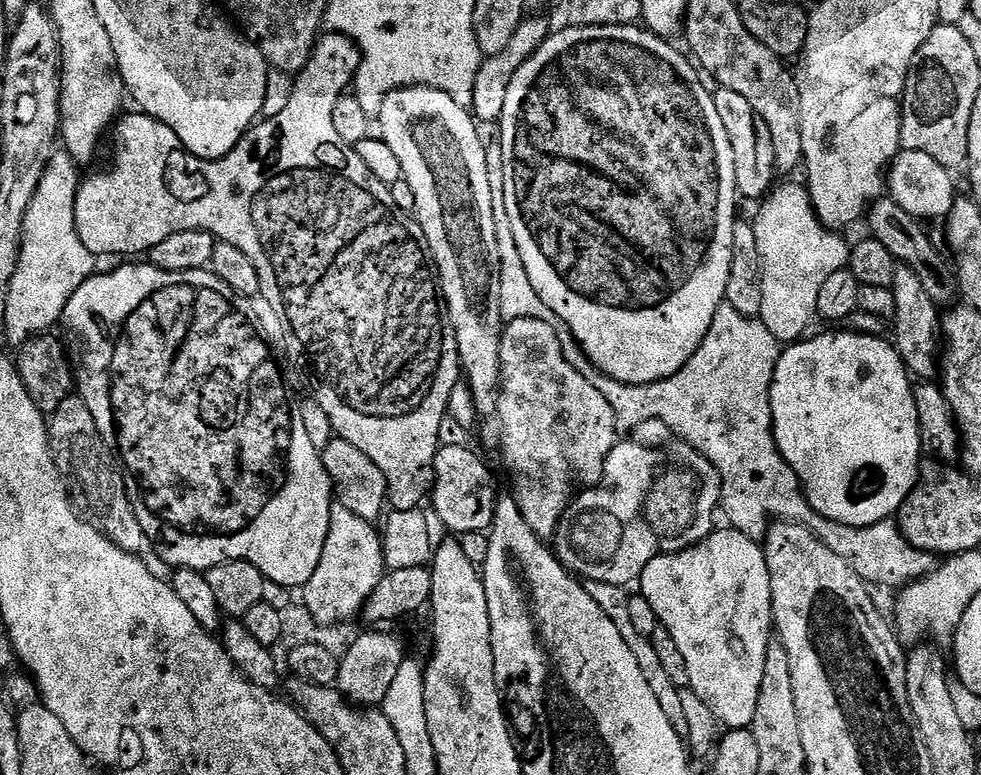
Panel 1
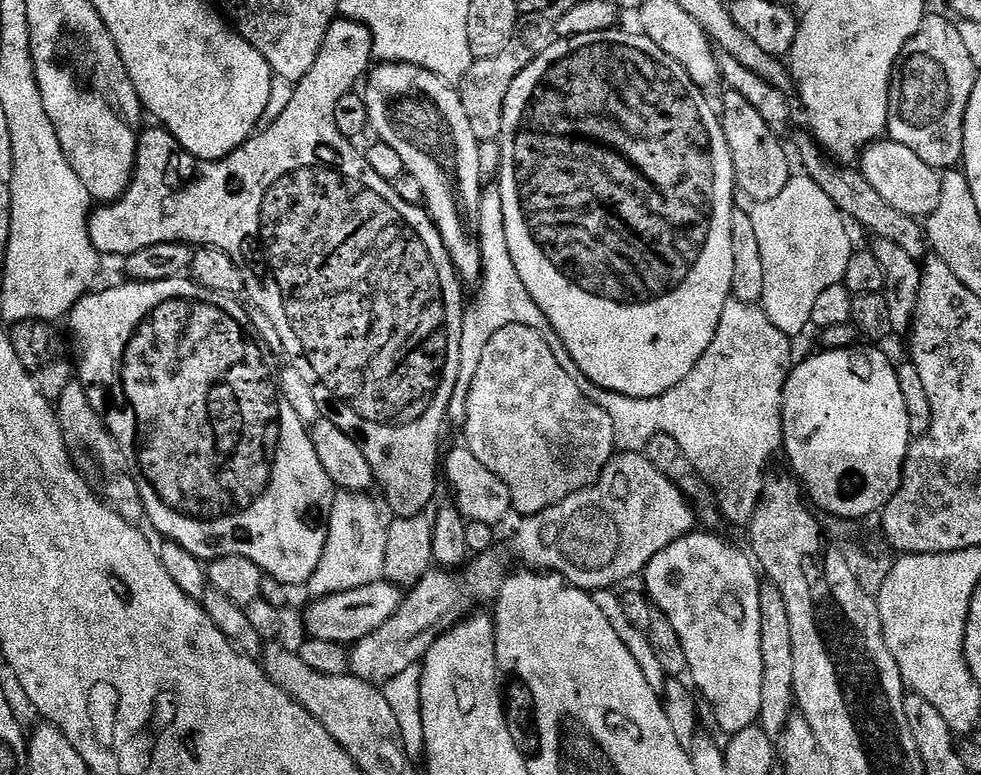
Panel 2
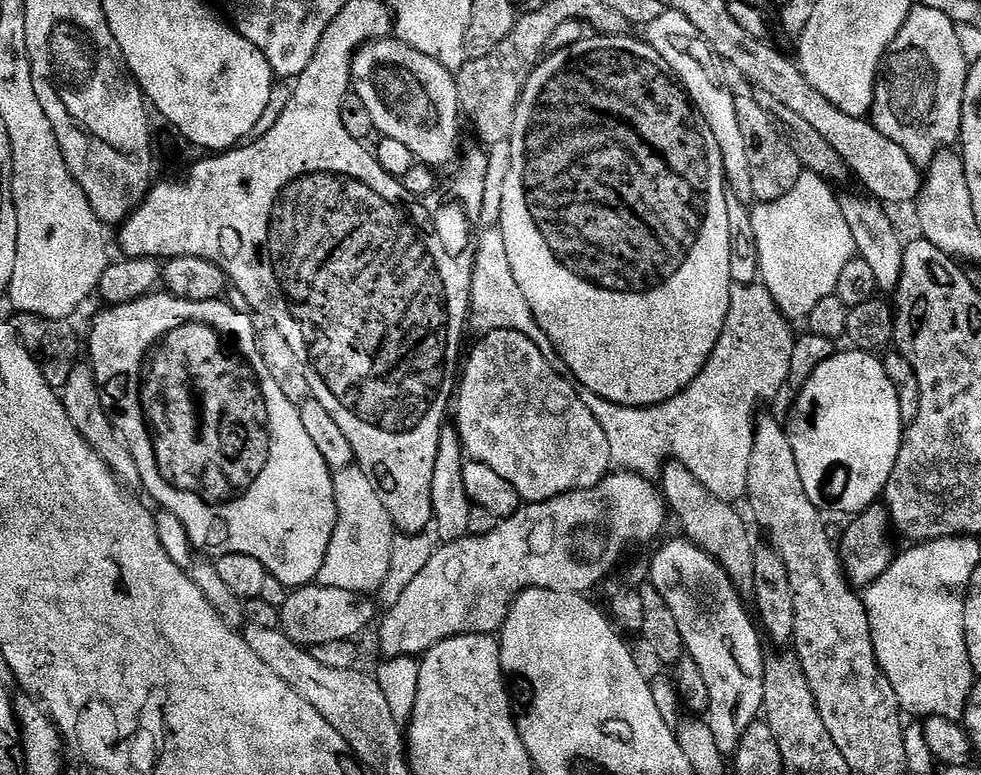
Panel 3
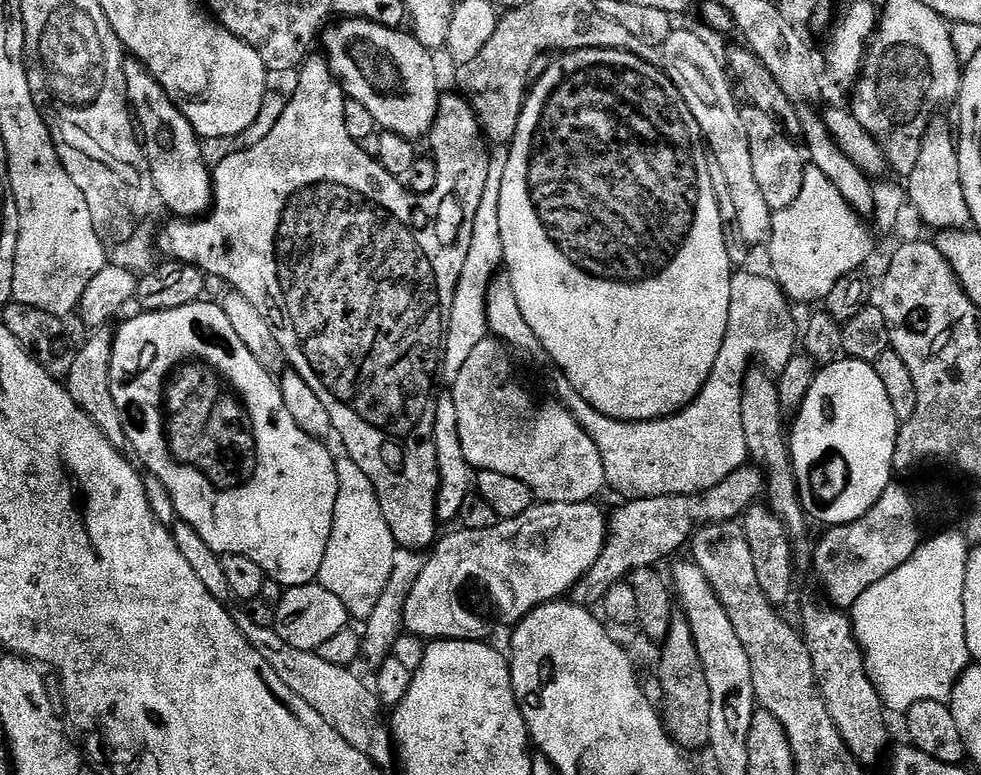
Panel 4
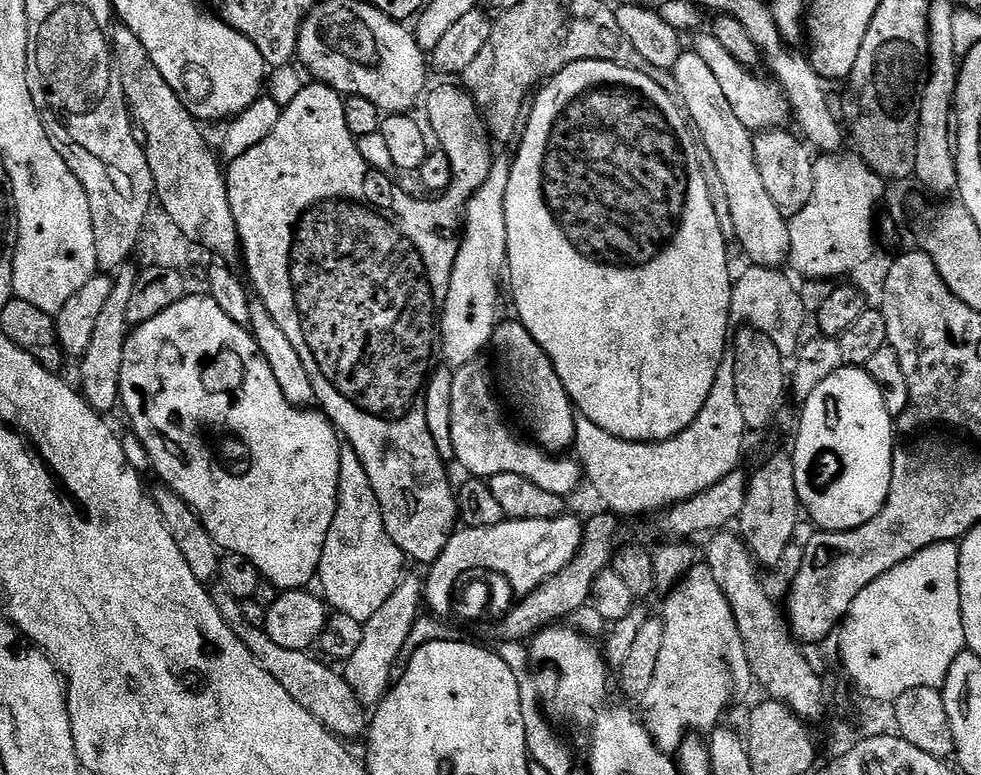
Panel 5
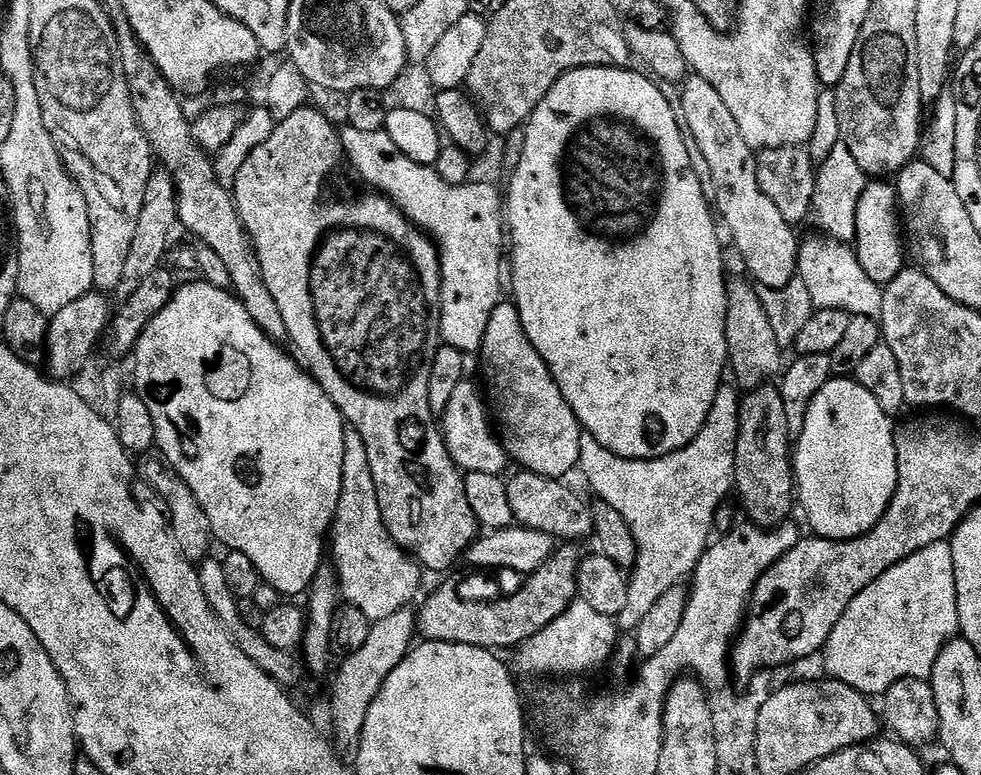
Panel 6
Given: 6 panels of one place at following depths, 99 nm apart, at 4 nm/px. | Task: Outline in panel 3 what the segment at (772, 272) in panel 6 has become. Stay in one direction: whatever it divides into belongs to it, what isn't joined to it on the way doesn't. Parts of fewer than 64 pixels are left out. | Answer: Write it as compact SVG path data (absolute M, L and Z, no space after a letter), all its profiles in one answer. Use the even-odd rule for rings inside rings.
M665 10L658 18L654 18L654 22L646 26L646 32L648 45L662 54L666 66L670 66L670 70L688 93L692 105L699 110L702 118L706 118L706 126L710 126L710 134L714 134L714 142L718 142L718 150L722 150L727 187L732 189L743 204L751 205L750 162L746 159L746 142L742 139L742 130L738 127L736 96L724 85L724 80L716 69L716 51L712 49L710 42L706 42L698 26L690 22L690 18L671 10Z

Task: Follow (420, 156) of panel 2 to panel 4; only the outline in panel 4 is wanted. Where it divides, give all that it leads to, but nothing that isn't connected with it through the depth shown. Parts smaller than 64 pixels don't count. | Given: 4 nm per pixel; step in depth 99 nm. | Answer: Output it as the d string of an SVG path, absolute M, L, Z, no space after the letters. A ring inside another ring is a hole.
M347 19L341 21L340 23L342 24L338 24L334 28L332 28L333 26L328 26L323 29L322 48L324 44L324 49L322 49L322 52L328 61L328 65L330 66L332 73L334 73L336 75L336 79L339 80L340 86L344 90L345 97L350 100L362 102L362 104L366 106L366 109L370 110L370 113L376 119L377 125L379 125L383 131L393 132L399 136L405 136L406 139L413 142L419 141L419 136L426 135L428 131L433 131L433 129L436 128L436 115L438 114L440 98L442 95L442 89L440 89L440 80L438 77L436 77L436 64L434 61L432 61L433 53L429 51L429 49L423 48L423 46L416 41L415 35L409 34L407 31L404 33L404 30L401 30L400 28L387 28L386 26L375 24L369 20Z

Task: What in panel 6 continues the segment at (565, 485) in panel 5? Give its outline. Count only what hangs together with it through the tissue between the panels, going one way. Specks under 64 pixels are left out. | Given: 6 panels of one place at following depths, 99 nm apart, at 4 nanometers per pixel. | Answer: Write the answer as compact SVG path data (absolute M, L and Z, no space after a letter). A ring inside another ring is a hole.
M465 378L458 382L450 402L446 402L446 410L442 417L442 435L446 450L461 473L477 472L498 476L505 471L503 468L510 464L508 451L504 449L499 435L494 431L489 405L485 397L483 400L479 390L471 384L471 379Z

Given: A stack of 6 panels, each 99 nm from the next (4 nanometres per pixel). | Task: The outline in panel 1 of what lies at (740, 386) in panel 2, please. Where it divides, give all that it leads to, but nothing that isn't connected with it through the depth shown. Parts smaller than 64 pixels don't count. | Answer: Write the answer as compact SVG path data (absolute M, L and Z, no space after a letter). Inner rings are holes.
M492 142L486 147L486 170L490 174L490 202L494 206L494 238L498 244L500 259L500 275L498 277L498 303L501 321L518 318L538 318L538 322L555 325L557 323L554 310L538 298L534 286L530 286L526 270L522 266L522 258L518 254L518 246L514 242L514 230L510 230L510 214L506 214L506 198L504 197L504 175L502 174L502 150L499 143ZM720 304L702 346L698 346L690 362L686 362L678 374L653 384L623 384L603 376L588 361L570 329L557 327L556 337L566 362L610 402L617 429L630 430L650 418L658 418L658 422L670 426L673 437L689 444L712 463L720 475L723 519L725 516L728 519L725 521L742 534L760 542L773 522L801 524L830 546L869 586L881 584L884 588L899 590L932 571L933 553L910 546L892 520L861 528L846 526L818 514L810 506L800 479L782 458L772 433L770 386L782 345L760 319L744 317L730 304Z

